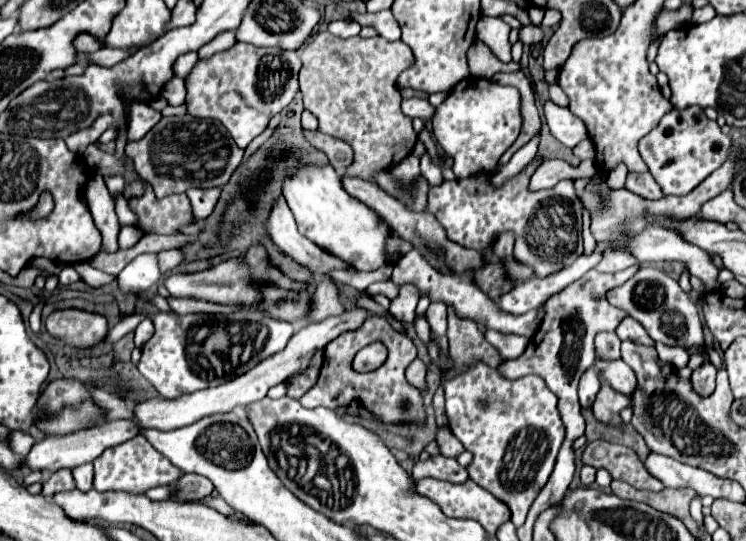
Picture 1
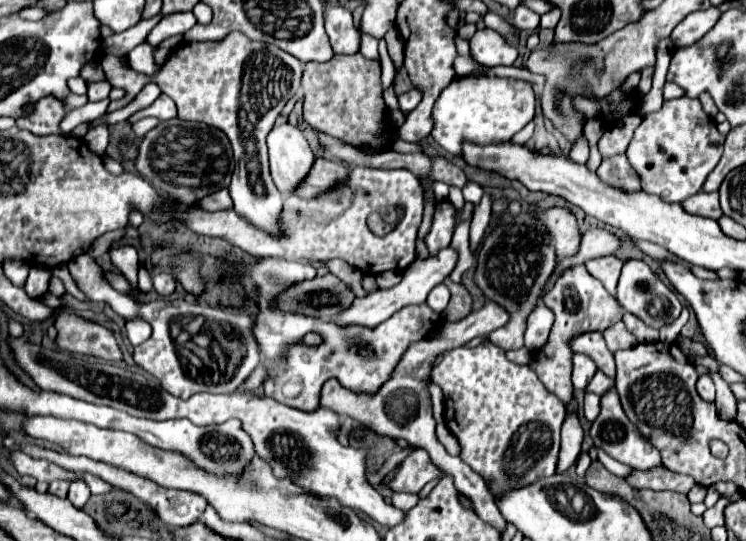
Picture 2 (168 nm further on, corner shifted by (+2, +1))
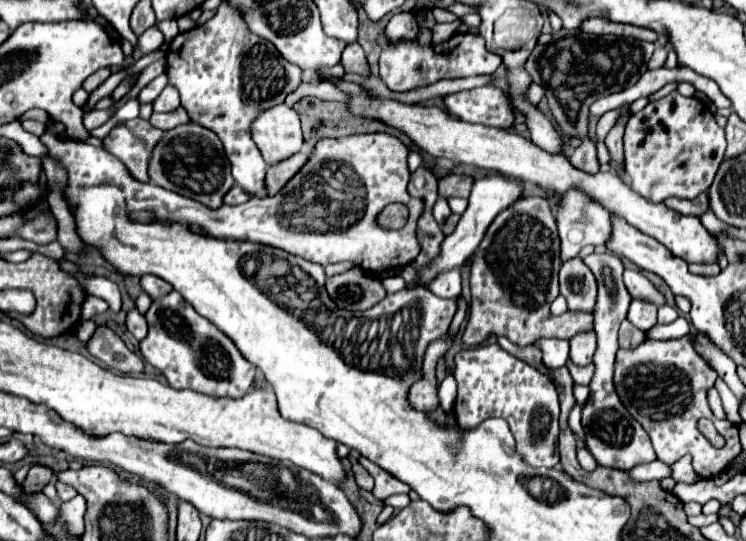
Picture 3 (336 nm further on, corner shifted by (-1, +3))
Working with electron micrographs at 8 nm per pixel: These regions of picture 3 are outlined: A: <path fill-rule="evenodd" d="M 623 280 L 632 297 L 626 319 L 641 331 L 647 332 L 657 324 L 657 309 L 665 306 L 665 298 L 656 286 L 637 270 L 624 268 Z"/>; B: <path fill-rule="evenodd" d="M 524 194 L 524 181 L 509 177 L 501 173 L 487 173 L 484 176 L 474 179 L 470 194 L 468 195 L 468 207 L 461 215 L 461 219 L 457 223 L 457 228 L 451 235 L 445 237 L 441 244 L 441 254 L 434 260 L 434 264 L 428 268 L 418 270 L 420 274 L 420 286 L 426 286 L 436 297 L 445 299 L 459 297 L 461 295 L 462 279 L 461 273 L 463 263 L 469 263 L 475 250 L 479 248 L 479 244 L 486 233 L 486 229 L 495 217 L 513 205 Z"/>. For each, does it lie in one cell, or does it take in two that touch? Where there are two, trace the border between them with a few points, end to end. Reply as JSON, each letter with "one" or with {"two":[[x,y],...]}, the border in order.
{"A":{"two":[[632,298],[639,297],[652,301],[658,307]]},"B":{"two":[[462,269],[453,267],[443,270],[426,286]]}}

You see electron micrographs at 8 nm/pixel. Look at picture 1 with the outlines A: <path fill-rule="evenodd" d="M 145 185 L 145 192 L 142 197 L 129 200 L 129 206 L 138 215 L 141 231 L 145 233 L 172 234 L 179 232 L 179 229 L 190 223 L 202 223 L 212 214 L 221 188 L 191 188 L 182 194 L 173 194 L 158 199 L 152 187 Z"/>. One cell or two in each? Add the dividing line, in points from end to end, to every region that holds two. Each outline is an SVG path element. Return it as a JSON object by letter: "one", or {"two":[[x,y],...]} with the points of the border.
{"A":{"two":[[185,192],[191,207],[191,222]]}}

